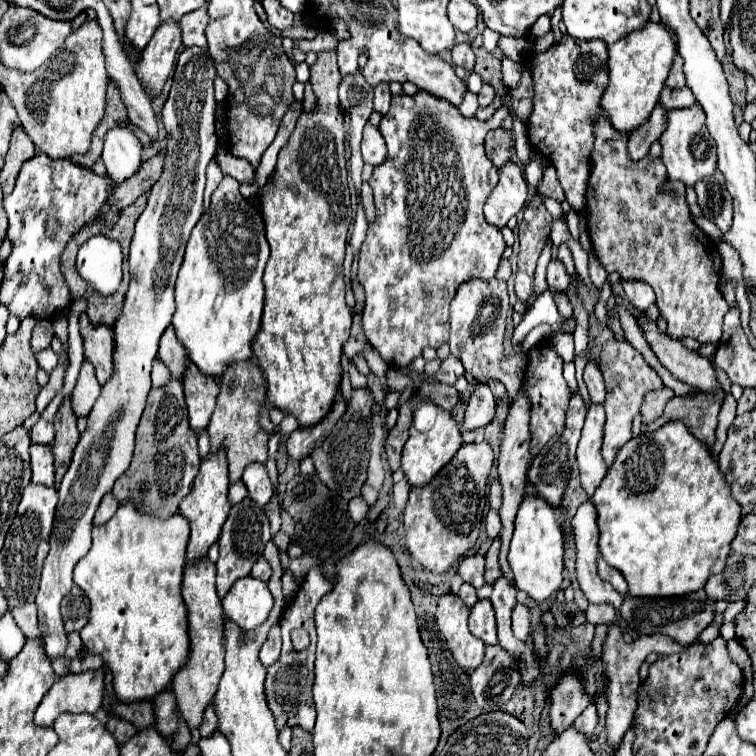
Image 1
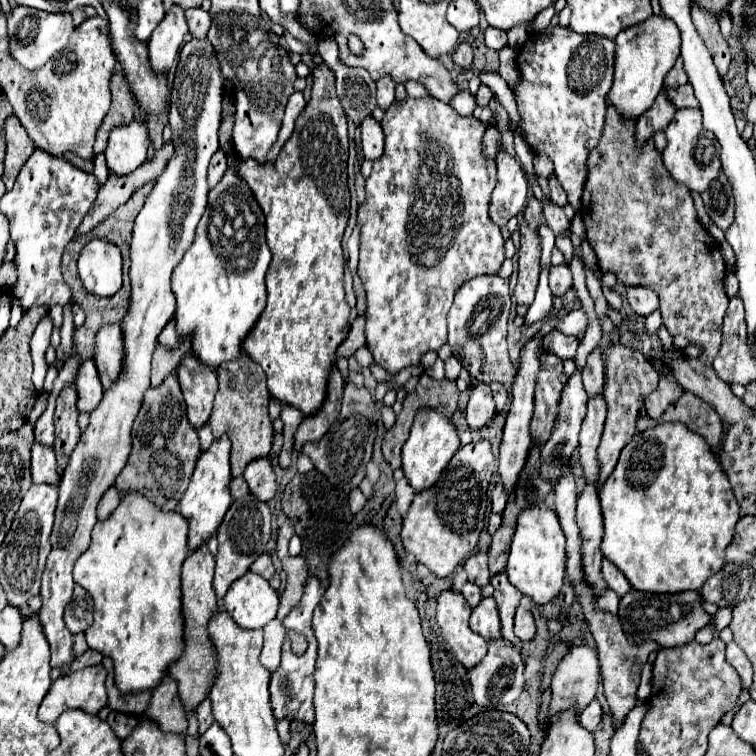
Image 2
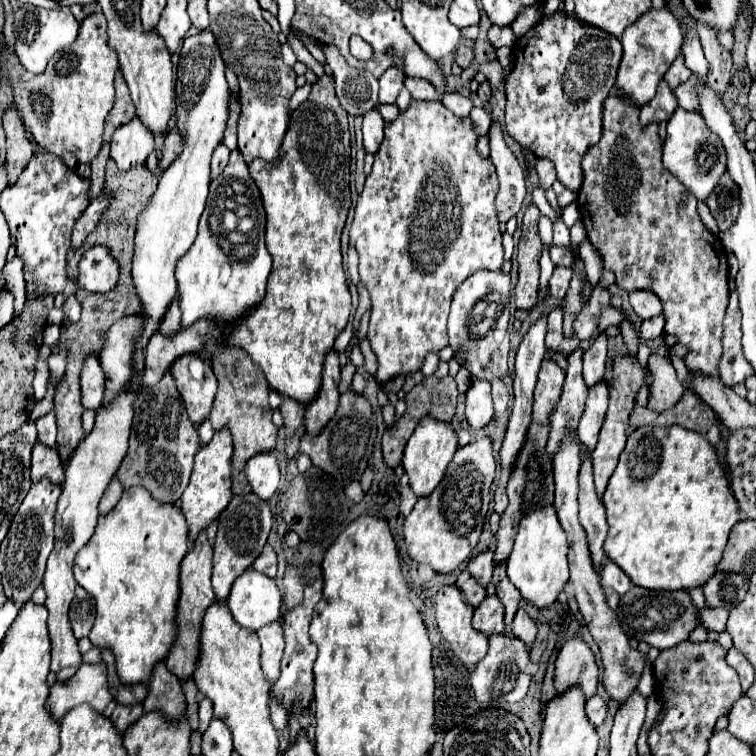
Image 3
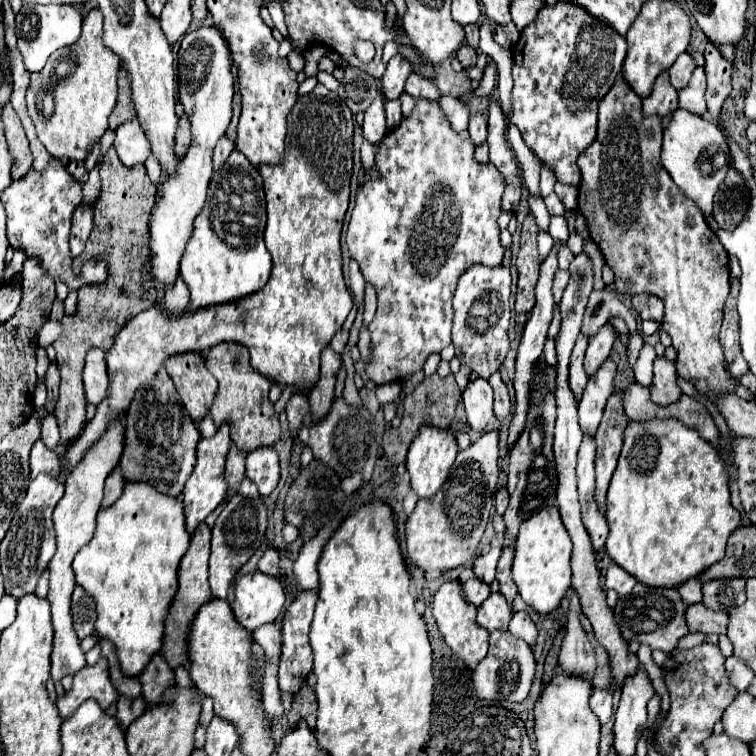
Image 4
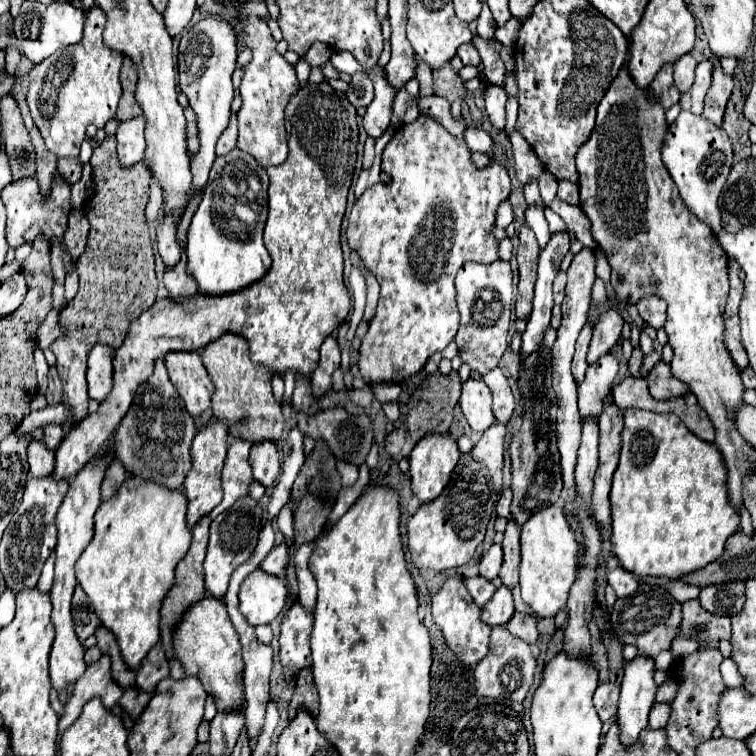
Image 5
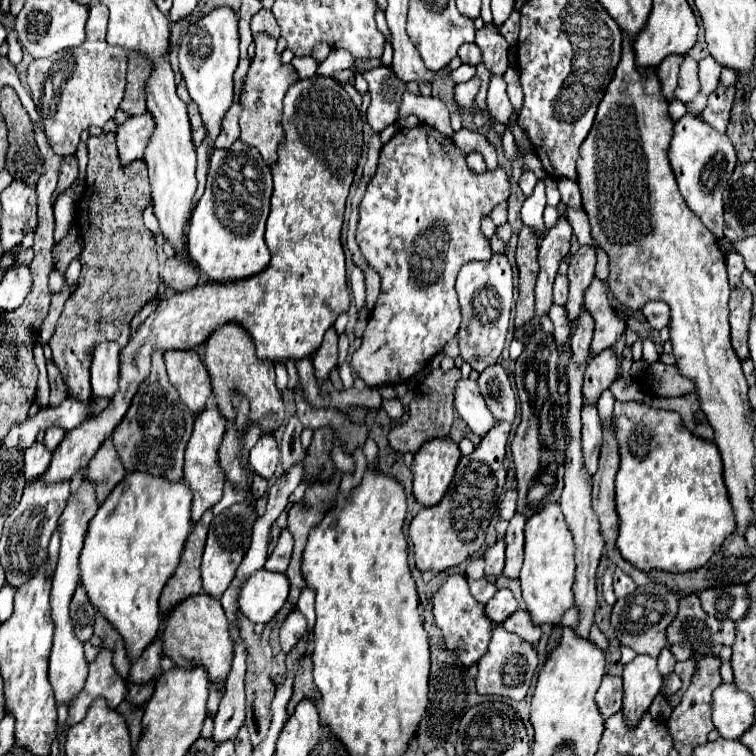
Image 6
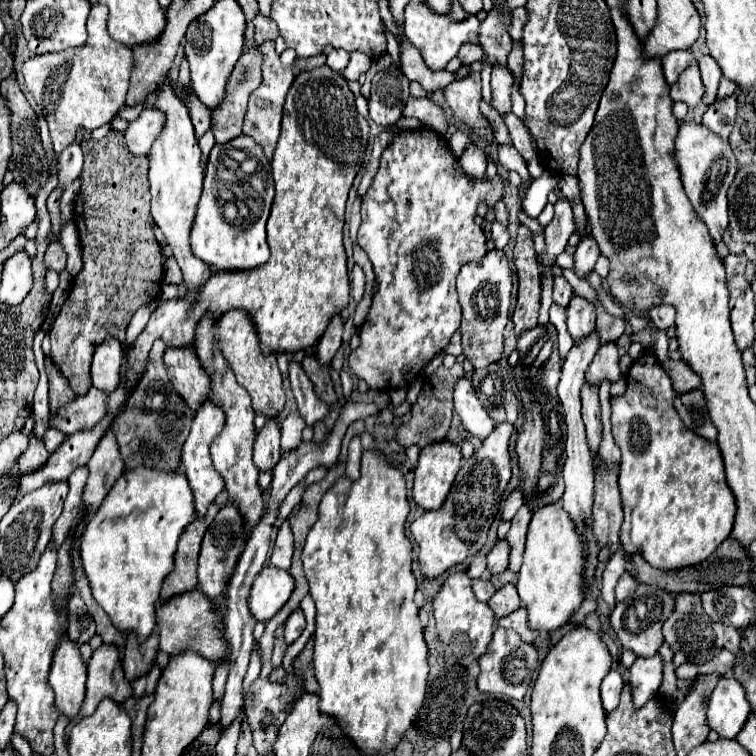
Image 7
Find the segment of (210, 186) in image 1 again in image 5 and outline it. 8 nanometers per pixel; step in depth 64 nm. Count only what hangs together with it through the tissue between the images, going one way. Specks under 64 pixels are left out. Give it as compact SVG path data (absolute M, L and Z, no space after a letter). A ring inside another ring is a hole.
M232 114L228 128L226 128L224 134L218 138L216 156L224 156L224 154L228 154L232 148L236 148L236 138L238 138L238 120L236 120L236 114Z

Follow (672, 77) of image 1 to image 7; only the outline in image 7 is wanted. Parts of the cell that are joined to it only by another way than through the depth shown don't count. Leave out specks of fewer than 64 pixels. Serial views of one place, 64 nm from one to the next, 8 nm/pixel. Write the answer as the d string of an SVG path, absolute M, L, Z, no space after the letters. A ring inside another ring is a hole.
M692 62L678 78L678 84L670 86L670 96L674 102L686 102L690 108L704 106L704 94L706 88L700 80L698 64Z

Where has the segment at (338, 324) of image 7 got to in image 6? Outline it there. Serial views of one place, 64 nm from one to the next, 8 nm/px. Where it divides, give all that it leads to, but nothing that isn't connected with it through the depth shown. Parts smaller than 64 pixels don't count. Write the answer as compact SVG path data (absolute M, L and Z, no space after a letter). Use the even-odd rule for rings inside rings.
M328 328L328 332L324 334L322 346L318 348L316 356L314 356L314 368L316 368L316 376L320 380L326 380L330 370L336 366L338 360L338 332L336 328Z

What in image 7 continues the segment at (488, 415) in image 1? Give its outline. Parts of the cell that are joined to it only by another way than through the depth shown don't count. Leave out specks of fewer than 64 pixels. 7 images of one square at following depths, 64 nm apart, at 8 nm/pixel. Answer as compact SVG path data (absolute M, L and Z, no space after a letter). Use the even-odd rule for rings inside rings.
M460 378L454 388L454 412L460 416L462 426L476 438L484 440L494 430L494 420L480 404L476 390L468 378Z

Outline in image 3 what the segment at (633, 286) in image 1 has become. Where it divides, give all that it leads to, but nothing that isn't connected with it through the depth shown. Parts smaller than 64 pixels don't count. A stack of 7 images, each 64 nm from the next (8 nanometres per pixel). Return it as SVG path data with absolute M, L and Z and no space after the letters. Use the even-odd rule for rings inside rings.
M648 290L632 292L630 294L630 304L632 304L634 312L642 320L648 320L648 318L654 318L654 316L662 314L662 302L660 302L660 298L656 294L648 292Z

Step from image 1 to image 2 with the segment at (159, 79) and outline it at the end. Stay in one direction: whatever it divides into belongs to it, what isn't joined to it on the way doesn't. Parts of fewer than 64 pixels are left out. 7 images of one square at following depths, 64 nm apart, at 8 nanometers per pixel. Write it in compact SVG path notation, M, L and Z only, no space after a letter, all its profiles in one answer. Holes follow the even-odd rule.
M174 4L164 20L158 24L158 28L150 36L150 60L158 72L168 70L182 48L188 34L188 22L184 16L184 10Z

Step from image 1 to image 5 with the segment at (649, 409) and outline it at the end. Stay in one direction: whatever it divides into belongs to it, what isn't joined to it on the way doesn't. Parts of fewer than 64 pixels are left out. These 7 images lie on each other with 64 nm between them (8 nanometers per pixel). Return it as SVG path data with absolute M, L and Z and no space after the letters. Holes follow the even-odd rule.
M658 362L646 376L648 390L656 400L668 400L668 398L678 398L688 392L688 384L682 384L678 378L672 376L670 364Z

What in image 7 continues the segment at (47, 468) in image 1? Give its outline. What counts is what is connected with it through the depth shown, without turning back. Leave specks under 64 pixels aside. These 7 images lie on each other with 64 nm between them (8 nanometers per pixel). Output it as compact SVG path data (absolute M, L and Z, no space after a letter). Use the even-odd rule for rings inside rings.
M32 434L32 436L30 436L30 444L28 444L28 448L26 448L26 450L18 456L18 460L16 460L16 468L18 468L20 474L32 472L32 470L40 468L40 466L48 460L48 456L50 456L50 454L46 452L42 440L36 438L36 436Z

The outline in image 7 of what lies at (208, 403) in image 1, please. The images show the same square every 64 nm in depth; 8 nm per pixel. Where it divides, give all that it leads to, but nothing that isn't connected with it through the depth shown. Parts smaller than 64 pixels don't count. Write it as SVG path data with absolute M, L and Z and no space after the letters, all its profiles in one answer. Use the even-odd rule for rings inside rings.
M194 346L168 348L164 352L164 366L174 390L184 398L184 402L196 410L208 398L210 378L196 358Z

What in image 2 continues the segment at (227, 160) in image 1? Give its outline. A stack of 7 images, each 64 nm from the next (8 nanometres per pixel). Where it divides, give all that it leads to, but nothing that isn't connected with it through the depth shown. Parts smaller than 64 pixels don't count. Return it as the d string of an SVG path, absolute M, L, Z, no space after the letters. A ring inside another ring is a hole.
M320 64L314 72L314 86L312 86L312 96L310 102L306 104L306 108L300 112L300 118L296 118L296 126L292 136L286 140L286 144L282 146L278 158L272 164L260 164L252 158L242 160L240 162L240 174L244 176L244 180L248 180L250 188L256 192L256 200L262 204L264 216L266 216L266 242L270 252L272 253L272 260L268 268L268 276L266 276L266 286L268 286L268 302L264 312L258 316L254 328L248 332L248 336L242 342L244 352L262 366L262 370L268 376L268 390L272 394L272 398L280 400L282 404L290 404L296 406L298 410L302 410L306 416L308 412L316 412L316 408L320 408L320 400L324 400L324 388L328 382L328 368L332 366L336 348L344 342L346 334L348 334L348 314L350 314L350 306L346 302L346 294L344 294L344 254L342 254L342 234L344 228L348 224L348 216L350 216L350 192L348 192L348 174L346 174L346 162L348 162L348 120L346 114L340 106L340 100L336 96L334 90L334 76L330 72L330 68L326 64Z

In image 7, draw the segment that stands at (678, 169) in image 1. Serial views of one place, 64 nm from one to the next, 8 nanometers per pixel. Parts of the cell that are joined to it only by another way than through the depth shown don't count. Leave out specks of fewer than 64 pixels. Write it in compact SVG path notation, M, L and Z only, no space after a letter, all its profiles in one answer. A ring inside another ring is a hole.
M682 122L680 130L678 130L678 138L676 138L676 160L680 166L684 190L690 198L696 214L708 226L712 240L720 242L724 230L728 228L728 196L726 196L726 192L736 176L736 170L738 170L738 164L732 154L730 144L726 140L720 140L720 136L716 136L702 124ZM714 160L716 160L716 176L710 176L710 166Z

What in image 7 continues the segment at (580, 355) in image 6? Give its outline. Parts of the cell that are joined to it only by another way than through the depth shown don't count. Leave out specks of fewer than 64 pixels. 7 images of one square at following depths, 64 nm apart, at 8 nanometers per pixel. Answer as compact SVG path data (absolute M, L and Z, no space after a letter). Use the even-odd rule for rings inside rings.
M572 296L570 304L566 306L566 324L568 324L568 332L574 336L574 340L592 332L592 326L596 324L594 304L582 296Z

